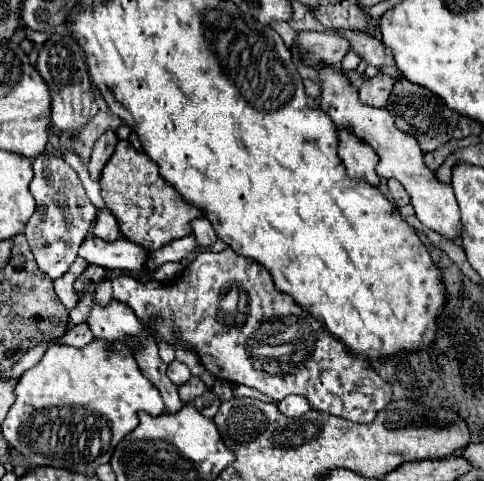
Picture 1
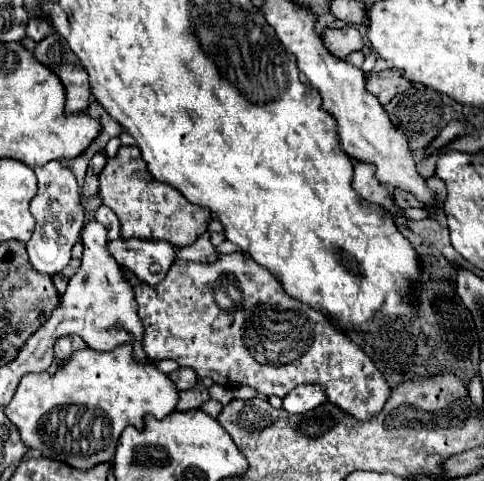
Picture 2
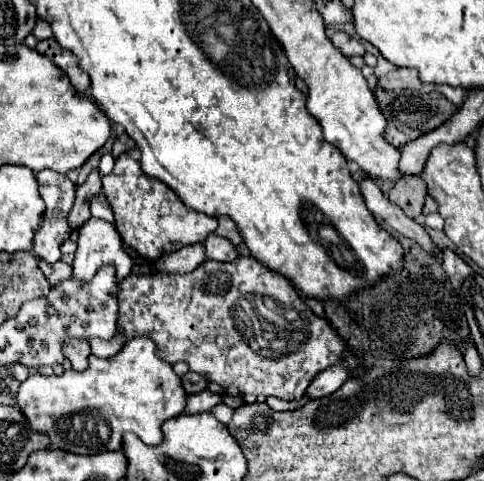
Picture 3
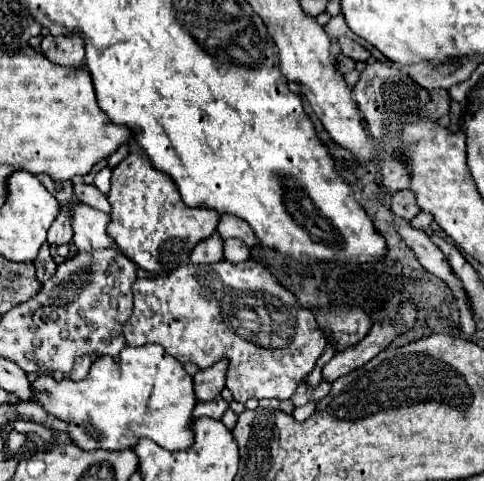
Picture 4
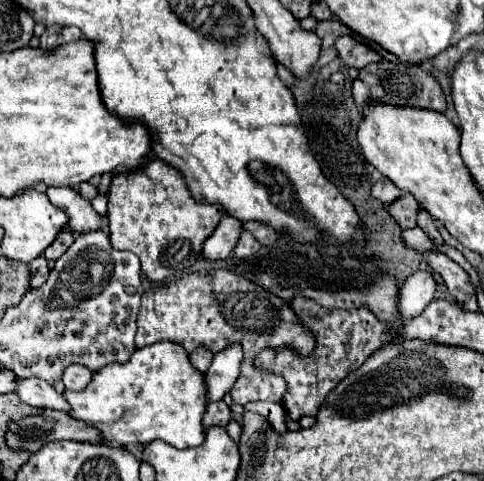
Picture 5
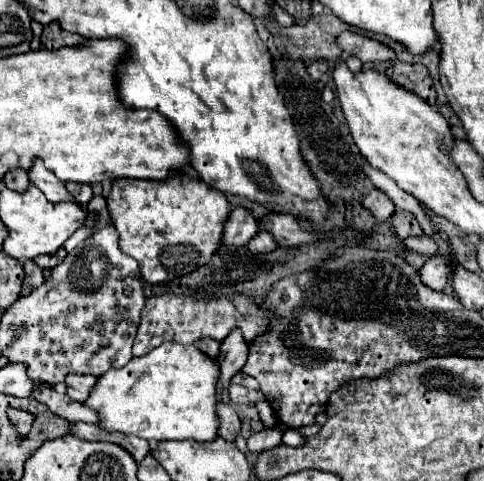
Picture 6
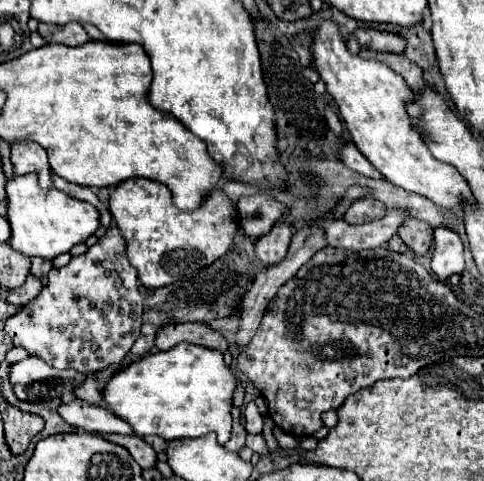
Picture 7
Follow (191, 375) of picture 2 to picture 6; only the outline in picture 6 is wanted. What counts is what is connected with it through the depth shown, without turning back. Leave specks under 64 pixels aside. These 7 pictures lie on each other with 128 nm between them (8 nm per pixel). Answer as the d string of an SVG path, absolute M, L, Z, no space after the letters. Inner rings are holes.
M234 328L228 338L222 340L220 346L220 356L218 356L218 364L220 364L220 382L218 382L218 398L220 398L220 390L224 386L228 386L230 378L234 374L238 374L238 370L246 364L248 358L248 344L240 332L240 328Z

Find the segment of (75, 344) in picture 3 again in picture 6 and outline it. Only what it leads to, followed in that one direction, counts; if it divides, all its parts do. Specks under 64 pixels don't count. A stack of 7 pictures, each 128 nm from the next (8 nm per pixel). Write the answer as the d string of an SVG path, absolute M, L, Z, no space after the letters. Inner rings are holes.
M68 374L66 376L66 386L68 386L68 396L72 400L84 402L88 398L88 394L92 392L94 384L96 384L96 376L84 376L84 374Z

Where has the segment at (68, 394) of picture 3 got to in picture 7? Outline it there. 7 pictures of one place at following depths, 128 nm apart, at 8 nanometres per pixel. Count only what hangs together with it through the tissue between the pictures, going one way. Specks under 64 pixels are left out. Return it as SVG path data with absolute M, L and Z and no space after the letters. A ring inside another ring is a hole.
M180 342L174 348L166 352L152 352L144 358L136 360L134 364L128 364L124 370L120 370L104 390L104 402L110 406L114 414L118 414L122 420L126 420L138 436L156 434L164 440L176 440L176 438L198 438L208 432L214 432L218 436L218 444L226 444L230 440L232 432L232 408L234 408L234 390L238 388L240 378L232 372L232 368L226 366L224 354L220 350L210 350L198 344Z

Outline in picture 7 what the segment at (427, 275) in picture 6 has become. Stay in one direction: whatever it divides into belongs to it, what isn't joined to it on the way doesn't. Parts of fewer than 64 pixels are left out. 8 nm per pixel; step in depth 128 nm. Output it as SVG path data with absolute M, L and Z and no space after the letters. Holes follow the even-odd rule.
M446 226L434 228L434 256L430 266L438 280L448 280L452 274L464 270L464 246L454 230Z

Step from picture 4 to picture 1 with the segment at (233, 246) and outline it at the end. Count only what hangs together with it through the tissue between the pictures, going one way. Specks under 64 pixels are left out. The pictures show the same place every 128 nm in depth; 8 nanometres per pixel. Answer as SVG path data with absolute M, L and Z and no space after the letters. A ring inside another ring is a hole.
M190 234L190 236L184 236L180 240L174 240L170 242L168 246L156 250L150 254L150 260L148 260L148 268L150 270L156 270L160 264L164 262L180 262L184 260L188 254L192 254L196 250L196 238Z

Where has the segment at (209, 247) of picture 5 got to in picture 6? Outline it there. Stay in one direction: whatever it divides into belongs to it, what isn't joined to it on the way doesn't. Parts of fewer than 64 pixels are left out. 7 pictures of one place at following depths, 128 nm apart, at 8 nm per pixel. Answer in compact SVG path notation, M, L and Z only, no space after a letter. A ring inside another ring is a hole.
M236 206L230 214L230 218L226 220L224 226L224 236L222 236L222 244L224 246L246 246L248 240L260 230L260 220L254 218L254 214L242 206Z

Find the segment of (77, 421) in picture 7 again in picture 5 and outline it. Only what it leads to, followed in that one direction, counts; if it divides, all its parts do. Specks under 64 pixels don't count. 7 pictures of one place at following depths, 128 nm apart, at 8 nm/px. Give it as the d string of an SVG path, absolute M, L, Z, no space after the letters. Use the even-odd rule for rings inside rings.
M18 378L16 394L30 406L68 412L68 402L48 382L40 378Z

